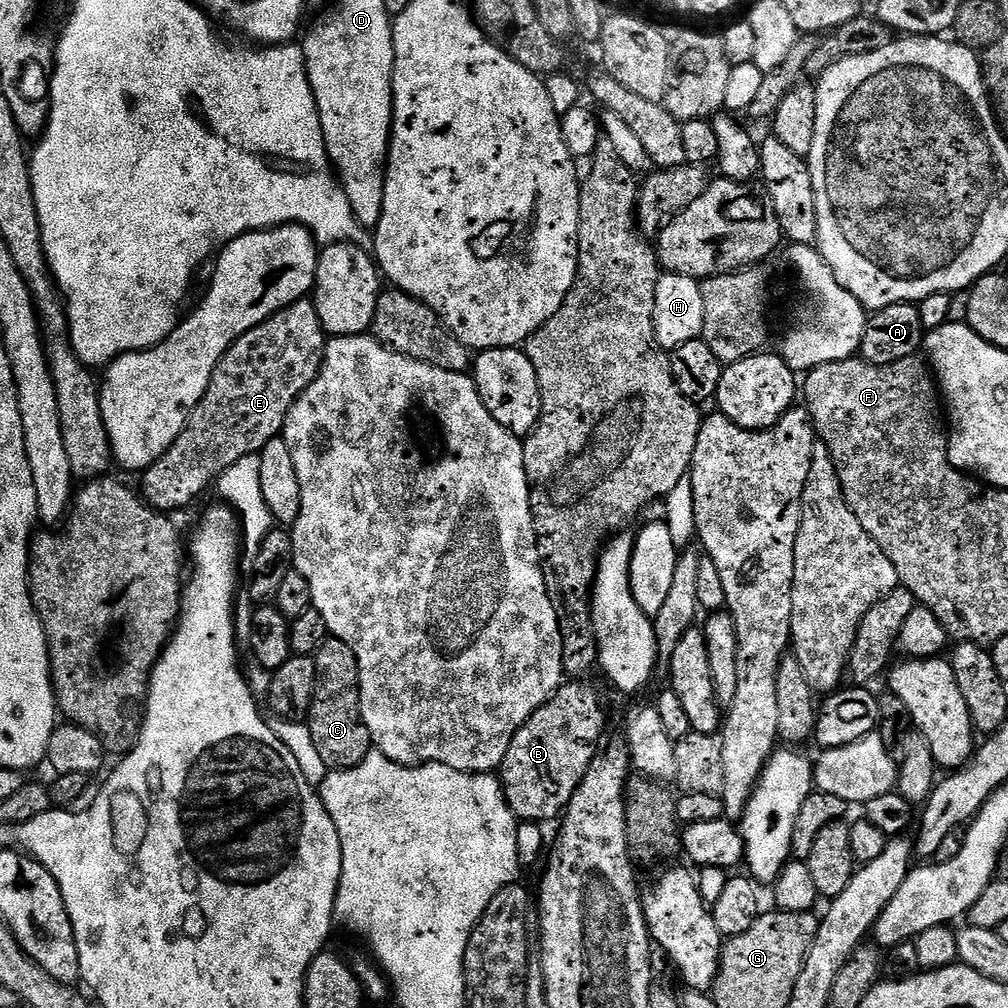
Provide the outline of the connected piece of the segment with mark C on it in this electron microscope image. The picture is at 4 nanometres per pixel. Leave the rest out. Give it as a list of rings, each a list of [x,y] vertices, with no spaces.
[[[335,638],[317,650],[316,661],[316,693],[308,711],[306,725],[313,736],[314,747],[322,756],[322,762],[330,770],[353,768],[366,759],[374,745],[370,738],[370,730],[366,730],[364,719],[360,713],[360,671],[358,658],[346,642]]]

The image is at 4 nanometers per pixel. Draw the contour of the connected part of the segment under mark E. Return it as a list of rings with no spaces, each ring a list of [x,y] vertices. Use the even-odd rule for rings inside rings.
[[[308,298],[295,300],[289,308],[275,312],[259,326],[234,341],[230,350],[226,350],[226,354],[218,362],[210,378],[210,386],[206,386],[206,394],[198,402],[198,406],[194,406],[182,434],[178,434],[178,438],[166,450],[166,454],[162,454],[162,458],[143,469],[144,503],[159,512],[176,514],[179,508],[190,507],[207,488],[211,489],[220,476],[226,474],[230,466],[234,466],[234,462],[259,454],[266,442],[277,439],[284,431],[290,406],[294,406],[297,398],[320,373],[325,343],[326,333],[316,313],[315,303]]]

